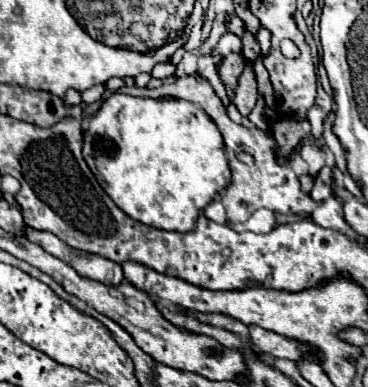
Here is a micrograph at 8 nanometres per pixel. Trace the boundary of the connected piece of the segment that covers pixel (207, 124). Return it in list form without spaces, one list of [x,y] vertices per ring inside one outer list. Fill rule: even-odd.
[[[114,91],[90,117],[82,153],[104,191],[128,217],[164,231],[192,231],[202,209],[230,183],[230,167],[218,127],[204,109],[184,99],[148,99]]]

